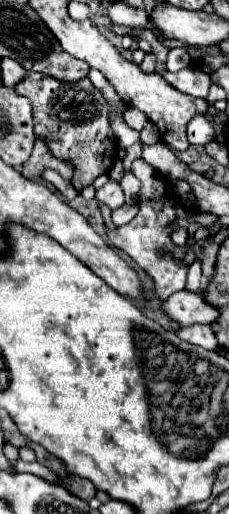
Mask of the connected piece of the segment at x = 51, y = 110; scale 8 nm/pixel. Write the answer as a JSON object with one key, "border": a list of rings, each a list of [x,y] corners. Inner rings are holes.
{"border":[[[30,72],[16,86],[16,92],[32,102],[36,138],[48,144],[52,156],[74,166],[74,176],[70,182],[76,192],[82,192],[82,188],[90,186],[98,176],[106,174],[112,168],[118,150],[118,142],[110,122],[112,106],[90,82],[90,78],[78,82],[60,82],[52,76]]]}

